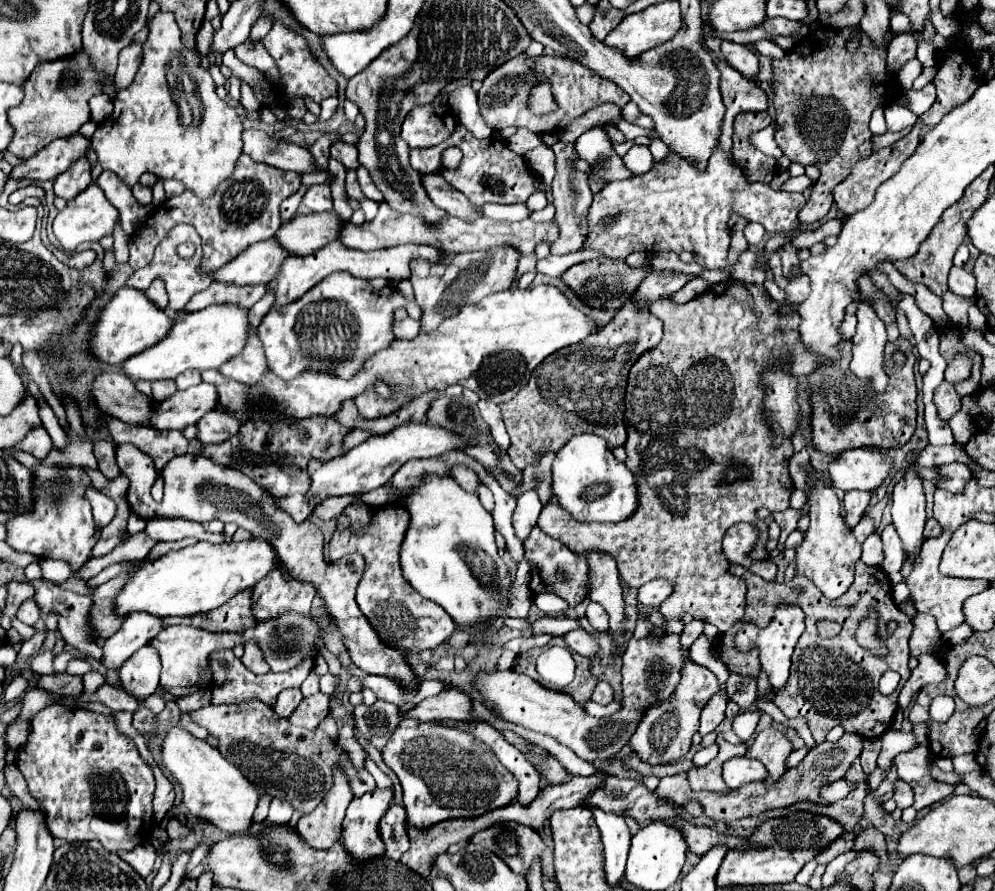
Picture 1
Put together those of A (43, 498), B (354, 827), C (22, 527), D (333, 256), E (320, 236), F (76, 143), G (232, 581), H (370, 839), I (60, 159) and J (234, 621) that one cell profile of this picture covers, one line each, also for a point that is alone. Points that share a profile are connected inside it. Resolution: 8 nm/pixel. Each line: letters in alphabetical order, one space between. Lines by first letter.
A C
B H
D
E
F I
G
J

